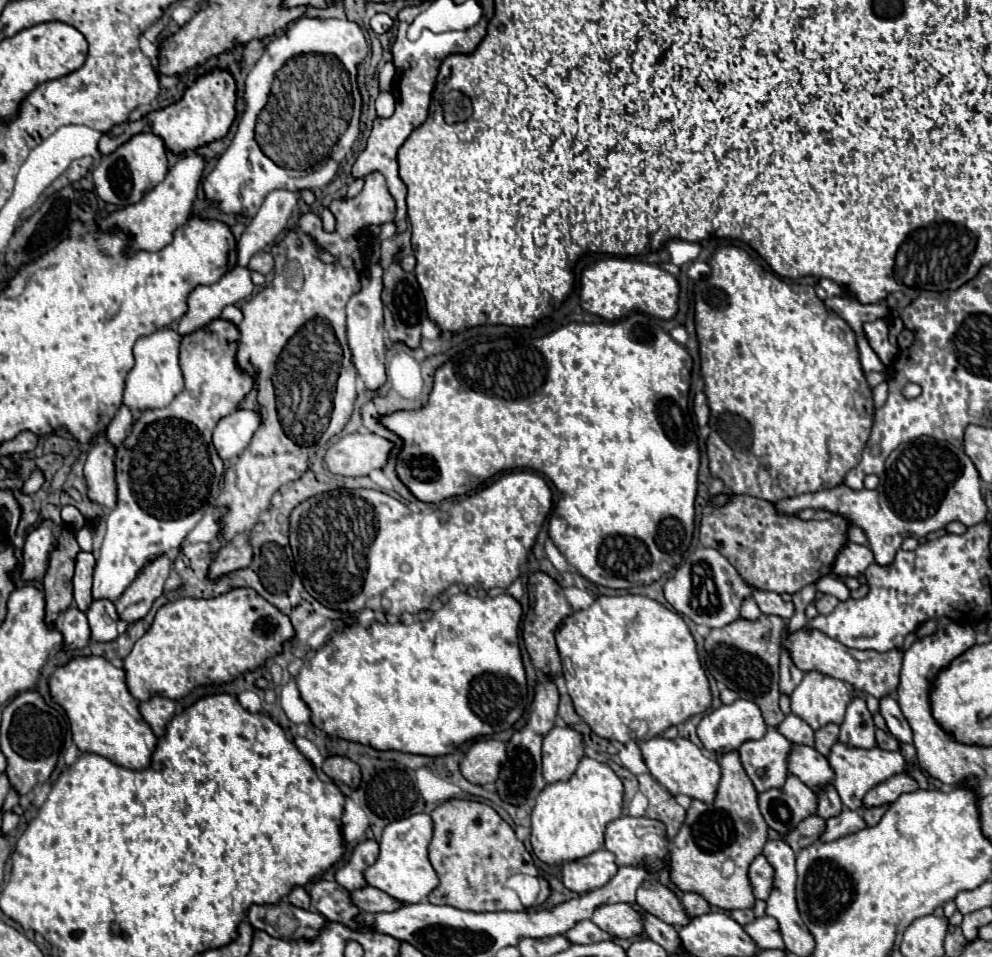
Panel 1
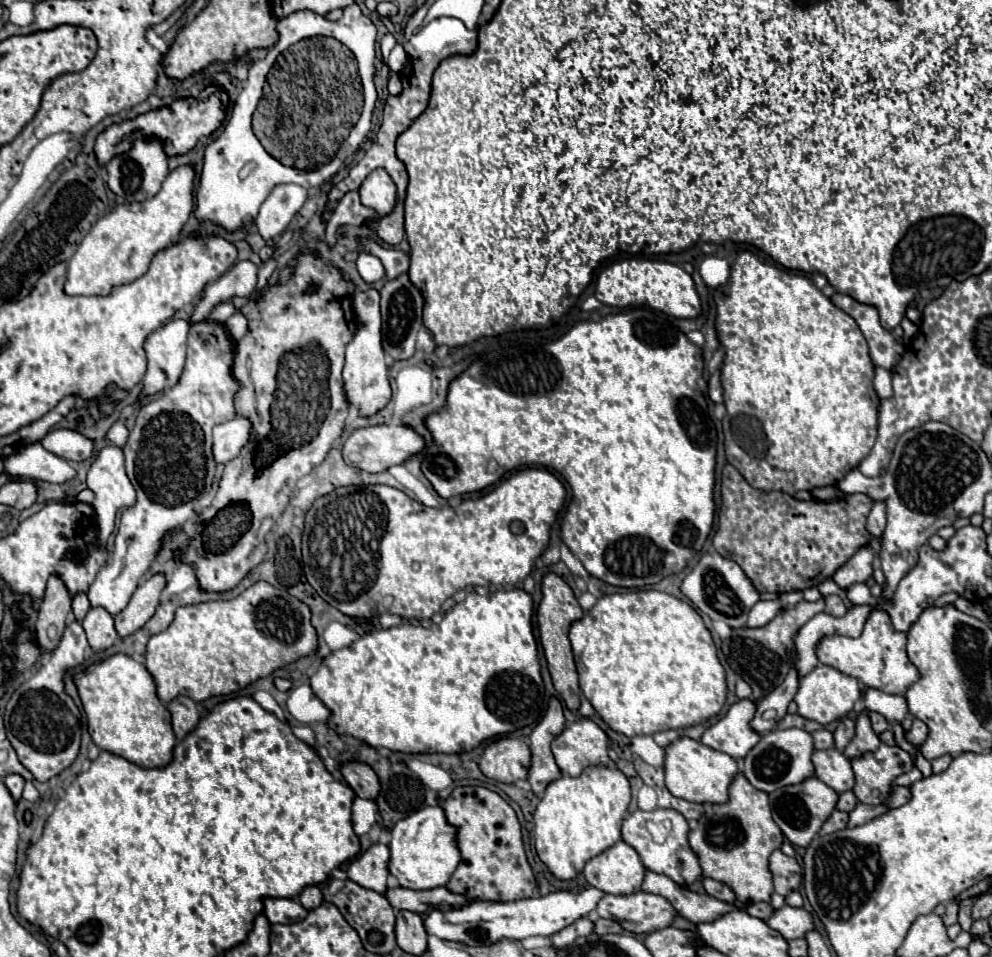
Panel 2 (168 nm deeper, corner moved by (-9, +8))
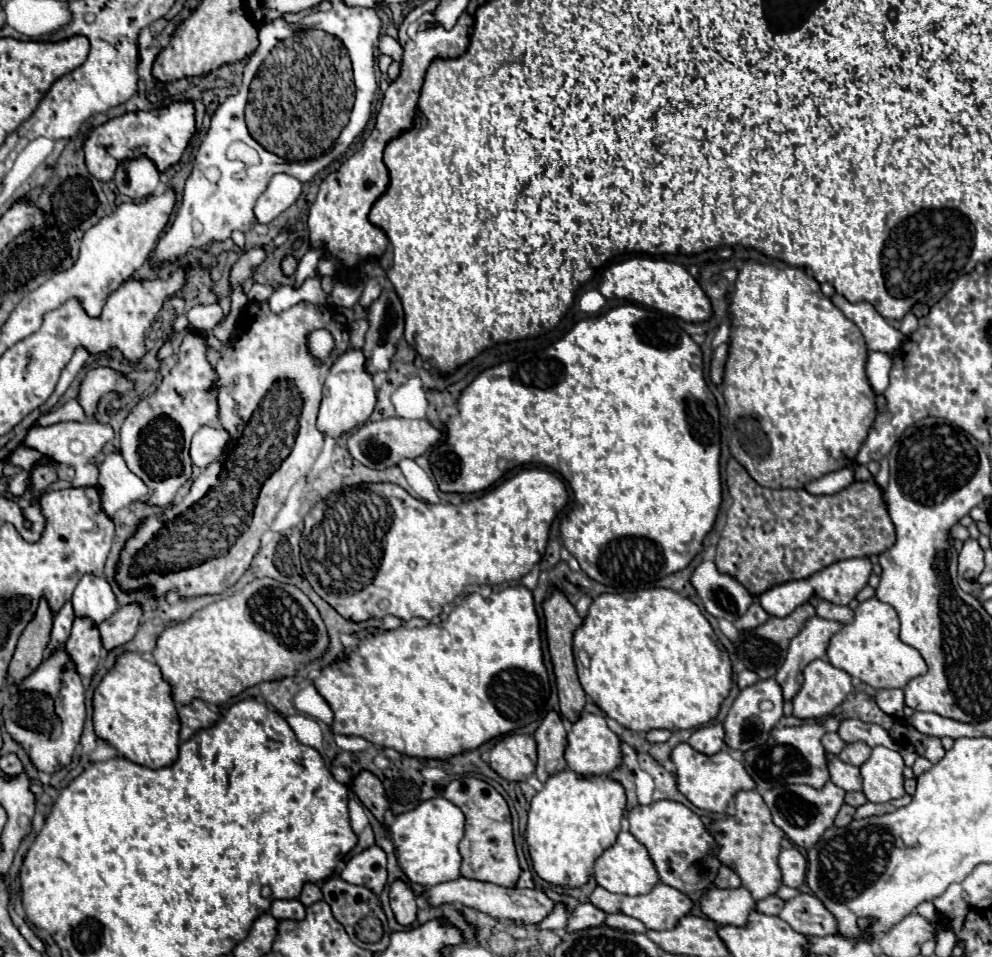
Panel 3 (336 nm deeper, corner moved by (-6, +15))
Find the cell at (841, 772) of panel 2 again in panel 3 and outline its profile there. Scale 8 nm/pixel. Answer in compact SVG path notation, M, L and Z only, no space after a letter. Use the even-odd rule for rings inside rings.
M826 754L828 758L828 772L830 772L830 780L846 790L846 792L852 792L852 790L860 790L862 788L862 778L860 778L860 768L858 766L852 766L852 764L844 764L838 756L834 754Z

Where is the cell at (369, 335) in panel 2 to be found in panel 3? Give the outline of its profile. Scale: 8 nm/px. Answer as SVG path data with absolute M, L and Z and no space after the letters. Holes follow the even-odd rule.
M362 348L346 350L342 356L336 358L336 362L328 372L324 392L322 392L322 406L318 414L318 428L328 436L338 438L342 432L364 424L374 412L376 394L378 390L374 386L372 374L366 370L366 356Z

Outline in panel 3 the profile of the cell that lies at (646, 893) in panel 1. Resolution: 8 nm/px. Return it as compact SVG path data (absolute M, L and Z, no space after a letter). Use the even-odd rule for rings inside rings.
M710 888L700 896L700 910L716 924L744 926L748 912L754 910L754 900L746 888Z

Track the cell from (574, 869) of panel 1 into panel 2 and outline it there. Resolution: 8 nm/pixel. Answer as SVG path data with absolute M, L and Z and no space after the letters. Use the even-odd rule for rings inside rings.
M625 841L615 843L611 849L593 857L585 865L585 879L589 885L611 895L635 893L645 877L645 865L637 851Z

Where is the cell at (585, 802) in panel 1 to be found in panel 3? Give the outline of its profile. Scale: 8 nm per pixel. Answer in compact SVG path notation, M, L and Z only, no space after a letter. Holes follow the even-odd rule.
M572 770L550 776L528 812L526 844L536 874L554 886L586 884L594 860L616 842L624 806L624 788L610 776L582 776Z

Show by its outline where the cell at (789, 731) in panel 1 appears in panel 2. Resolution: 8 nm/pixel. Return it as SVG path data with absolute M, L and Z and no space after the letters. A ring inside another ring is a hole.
M819 729L813 733L813 741L815 741L815 749L833 749L833 733L827 729Z

